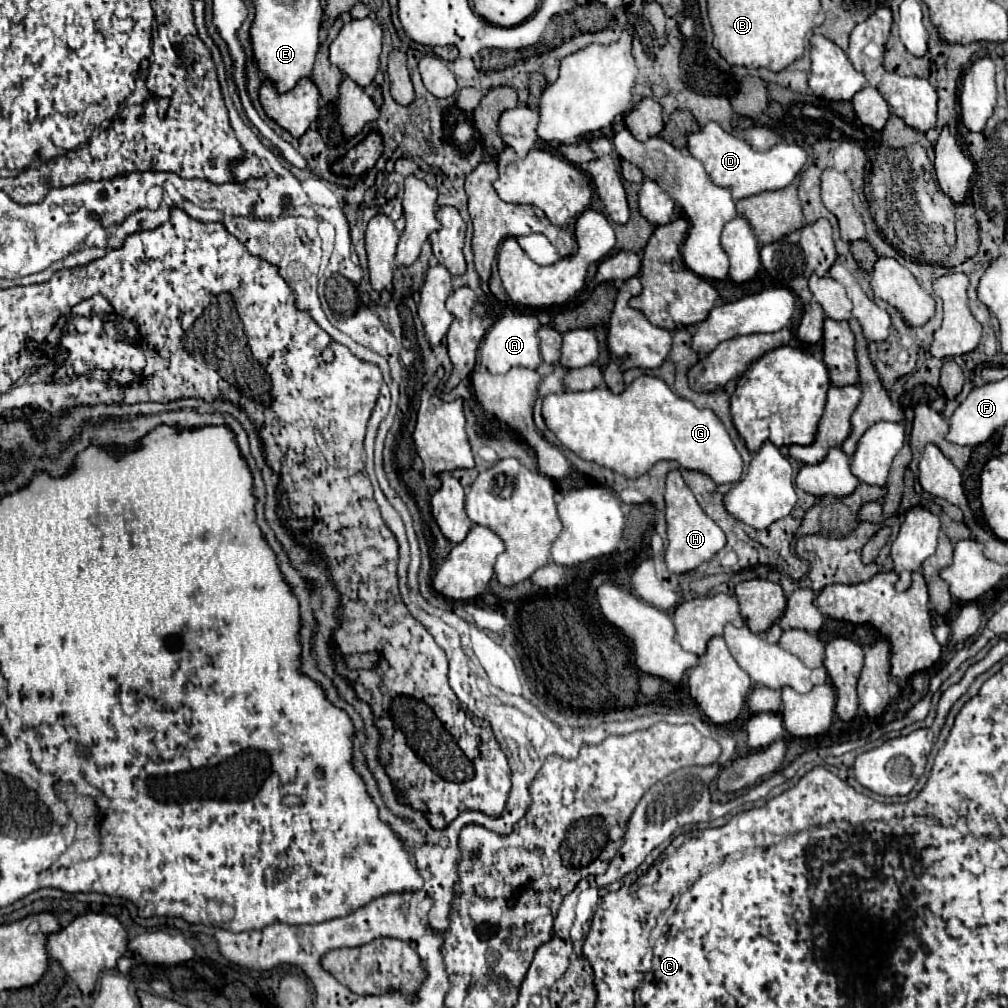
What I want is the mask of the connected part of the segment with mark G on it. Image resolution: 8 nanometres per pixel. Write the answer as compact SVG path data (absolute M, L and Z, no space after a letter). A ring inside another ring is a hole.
M650 375L634 379L624 393L614 395L610 389L592 389L574 393L570 389L544 397L542 417L550 431L560 439L564 447L576 453L584 461L594 461L602 467L608 467L624 477L642 477L658 461L678 461L680 467L688 471L698 471L708 475L714 483L736 483L742 475L742 457L738 455L734 443L722 421L710 409L696 409L694 403L672 393L670 387Z

